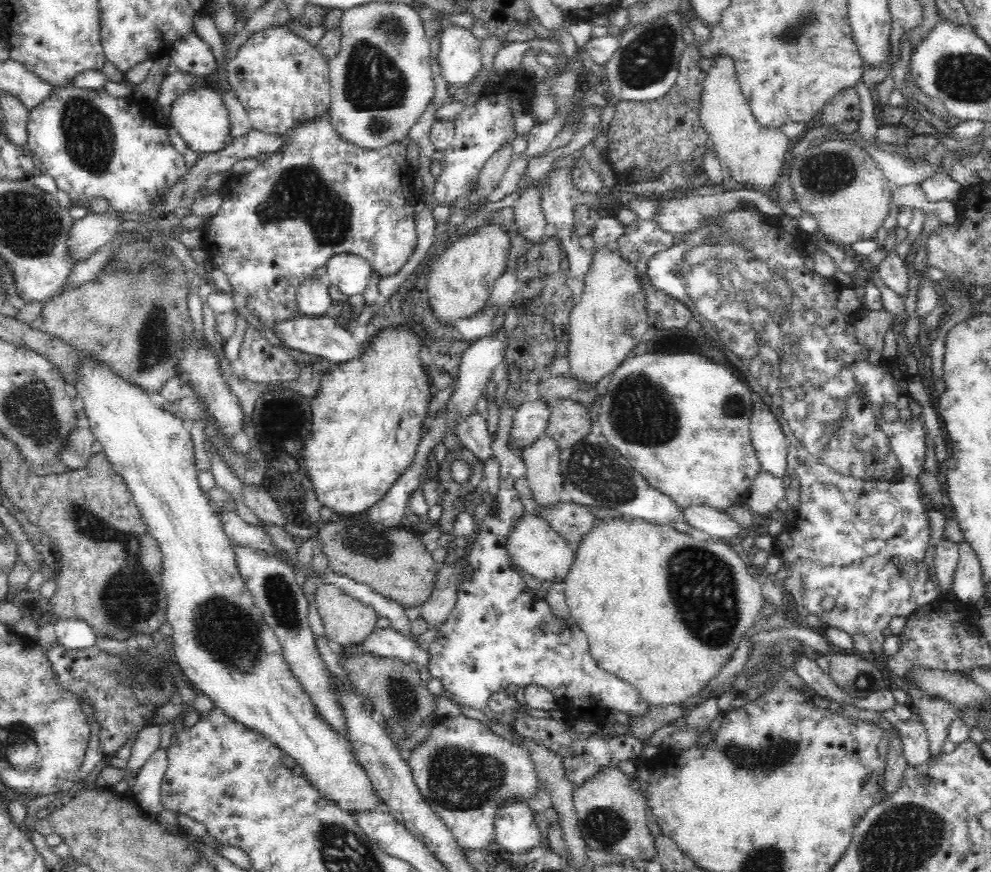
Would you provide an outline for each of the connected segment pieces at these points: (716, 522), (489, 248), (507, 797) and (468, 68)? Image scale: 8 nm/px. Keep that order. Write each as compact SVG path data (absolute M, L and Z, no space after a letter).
M692 502L679 508L681 520L692 529L705 533L707 538L729 540L740 532L741 526L725 511L715 507Z
M498 225L483 226L470 236L457 240L434 259L429 267L426 292L429 311L442 326L456 326L456 320L482 313L494 288L494 282L504 274L511 240Z
M440 714L431 724L425 740L404 757L413 782L430 808L442 817L459 847L465 851L490 849L495 844L495 822L499 810L513 802L526 803L540 790L541 784L536 779L532 761L520 745L494 732L480 720L468 718L468 714Z
M450 25L441 34L437 64L447 84L463 90L482 69L480 41L469 29Z

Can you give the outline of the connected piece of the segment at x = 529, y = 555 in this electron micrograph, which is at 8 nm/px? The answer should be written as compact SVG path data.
M526 513L516 525L509 550L514 567L530 573L541 581L547 580L560 586L574 564L578 547L552 530L544 519Z

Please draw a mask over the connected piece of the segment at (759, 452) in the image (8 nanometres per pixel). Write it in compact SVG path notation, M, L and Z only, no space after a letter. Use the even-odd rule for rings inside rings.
M753 393L753 415L749 424L750 442L761 468L783 477L787 474L788 443L783 428L758 393Z

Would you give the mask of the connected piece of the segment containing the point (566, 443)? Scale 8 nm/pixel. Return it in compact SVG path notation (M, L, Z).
M564 399L552 407L545 432L551 434L564 450L590 433L591 422L590 412L583 402Z

